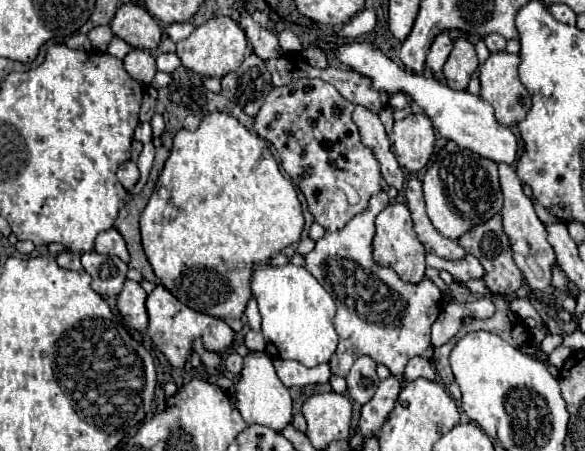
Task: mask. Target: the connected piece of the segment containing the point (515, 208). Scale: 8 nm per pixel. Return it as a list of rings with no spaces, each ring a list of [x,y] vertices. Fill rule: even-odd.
[[[499,164],[499,180],[501,180],[501,192],[503,192],[503,198],[505,198],[505,204],[503,204],[503,210],[501,210],[501,218],[503,218],[503,230],[505,234],[509,236],[509,242],[511,242],[511,248],[513,248],[513,260],[515,264],[519,266],[519,270],[523,272],[527,284],[543,296],[545,302],[549,302],[553,306],[553,294],[551,294],[551,284],[549,284],[549,278],[551,278],[551,266],[555,264],[555,252],[551,248],[551,244],[547,242],[547,230],[545,226],[541,224],[541,220],[537,218],[535,214],[535,208],[533,208],[533,200],[523,192],[523,184],[521,180],[517,178],[517,172],[513,166],[509,164]],[[529,258],[535,260],[535,264],[541,268],[541,278],[535,274],[535,270],[531,268],[529,264]]]

